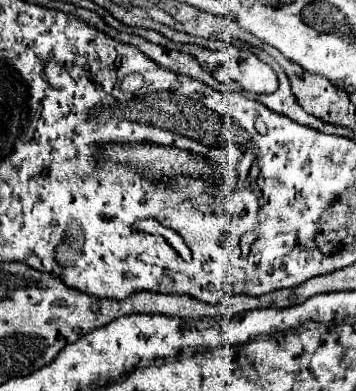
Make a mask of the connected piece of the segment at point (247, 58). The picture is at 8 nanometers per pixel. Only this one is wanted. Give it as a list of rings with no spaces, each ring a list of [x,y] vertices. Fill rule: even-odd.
[[[188,45],[186,53],[194,55],[198,63],[212,73],[218,81],[238,81],[240,87],[252,93],[274,93],[278,89],[276,73],[270,65],[260,61],[252,51],[228,45],[224,49],[204,49],[198,45]]]

